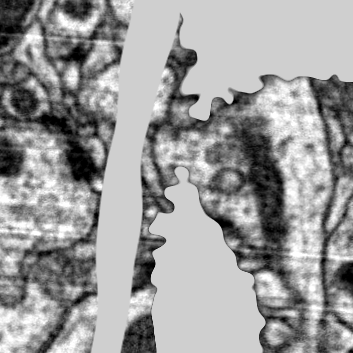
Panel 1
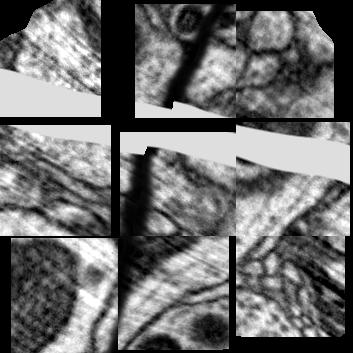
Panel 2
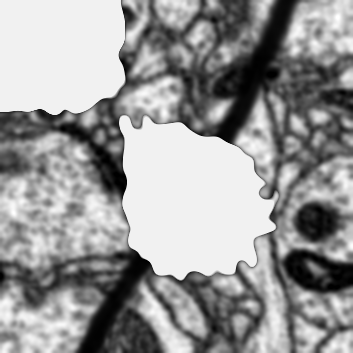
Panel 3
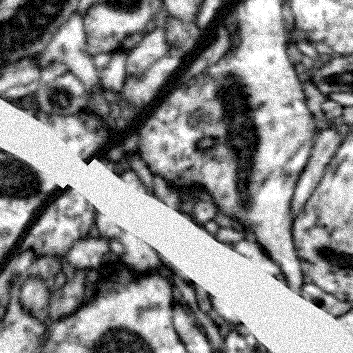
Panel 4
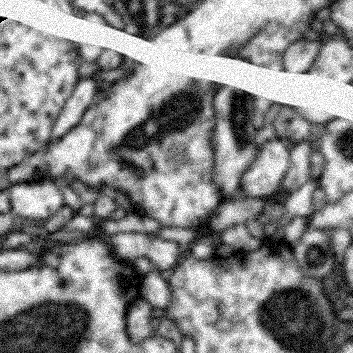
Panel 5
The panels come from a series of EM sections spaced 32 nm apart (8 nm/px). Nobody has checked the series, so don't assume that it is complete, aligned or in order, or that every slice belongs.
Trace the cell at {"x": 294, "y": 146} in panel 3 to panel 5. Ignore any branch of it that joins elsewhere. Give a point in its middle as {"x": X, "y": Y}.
{"x": 110, "y": 57}

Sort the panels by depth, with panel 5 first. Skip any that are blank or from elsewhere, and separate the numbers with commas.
5, 4, 1, 2, 3

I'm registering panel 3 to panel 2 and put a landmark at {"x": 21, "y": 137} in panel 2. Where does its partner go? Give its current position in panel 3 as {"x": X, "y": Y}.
{"x": 28, "y": 261}

